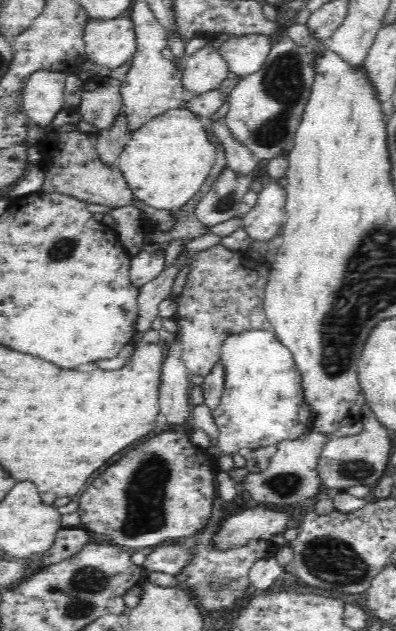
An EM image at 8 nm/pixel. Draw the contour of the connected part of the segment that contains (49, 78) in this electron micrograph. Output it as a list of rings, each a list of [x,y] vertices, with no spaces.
[[[37,69],[27,75],[20,106],[32,123],[46,128],[66,108],[63,89],[67,74],[62,70]]]

